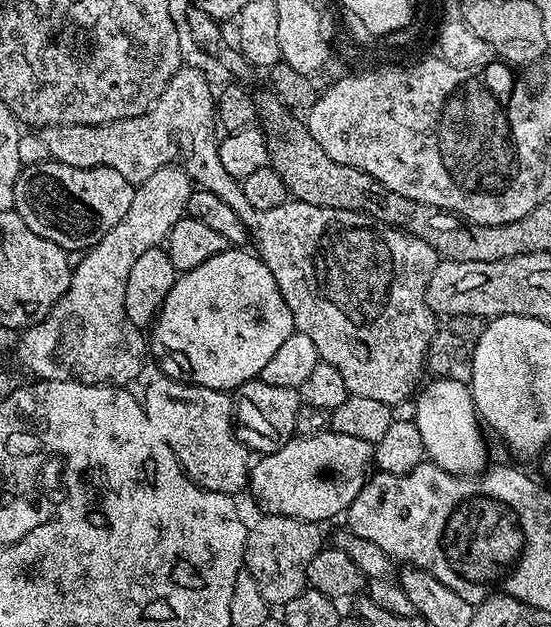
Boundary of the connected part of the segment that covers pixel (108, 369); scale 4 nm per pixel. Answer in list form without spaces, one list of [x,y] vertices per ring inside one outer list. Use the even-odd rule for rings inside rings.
[[[178,164],[163,166],[157,172],[153,172],[153,176],[149,176],[149,180],[138,183],[135,186],[135,195],[133,196],[133,204],[129,204],[129,212],[125,212],[125,216],[117,224],[113,224],[113,228],[109,228],[109,232],[105,232],[105,236],[101,236],[101,240],[97,240],[95,246],[90,247],[82,255],[80,262],[74,263],[71,272],[71,283],[65,292],[65,296],[61,296],[61,300],[57,300],[55,307],[50,310],[46,318],[41,319],[35,326],[29,326],[26,330],[18,335],[19,338],[19,358],[23,361],[23,366],[29,373],[35,374],[36,379],[45,382],[84,382],[90,386],[122,386],[130,387],[131,381],[138,376],[143,370],[143,365],[149,362],[149,342],[145,337],[144,331],[133,325],[129,320],[129,316],[125,312],[125,284],[129,280],[129,268],[133,268],[133,260],[137,260],[137,256],[141,256],[141,252],[149,252],[149,248],[154,246],[163,246],[167,241],[169,232],[173,232],[173,224],[177,224],[177,220],[185,217],[187,201],[191,195],[193,183],[187,171]]]

